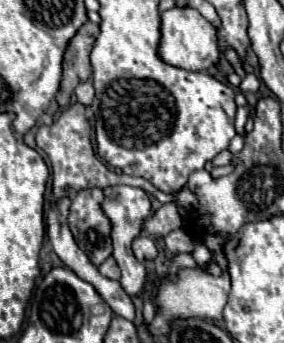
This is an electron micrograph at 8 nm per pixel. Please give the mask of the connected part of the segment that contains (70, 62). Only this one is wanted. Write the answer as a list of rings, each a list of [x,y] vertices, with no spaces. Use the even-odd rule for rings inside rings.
[[[87,21],[71,39],[67,51],[65,51],[65,59],[63,59],[63,79],[61,79],[61,87],[57,91],[57,103],[61,107],[71,103],[71,95],[75,91],[75,87],[83,81],[87,81],[91,77],[91,63],[89,63],[89,53],[93,47],[93,41],[99,35],[99,27],[91,21]]]

